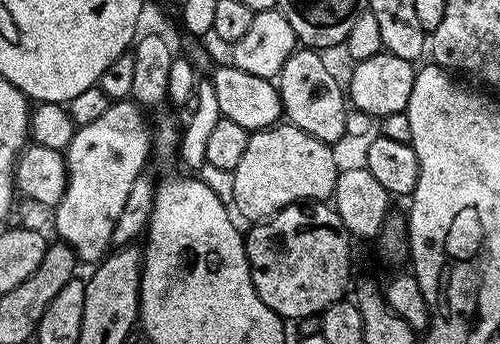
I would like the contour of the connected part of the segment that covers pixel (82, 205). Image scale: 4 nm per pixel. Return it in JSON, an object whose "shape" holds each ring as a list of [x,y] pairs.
{"shape":[[[108,102],[105,113],[101,113],[101,117],[97,117],[97,121],[90,125],[78,128],[73,141],[69,141],[67,146],[67,188],[61,201],[53,209],[53,230],[55,229],[59,234],[56,236],[71,248],[80,264],[98,264],[108,254],[117,216],[121,214],[125,200],[133,190],[133,181],[137,181],[137,177],[148,166],[146,149],[135,147],[135,111],[137,112],[137,107],[134,102]]]}

